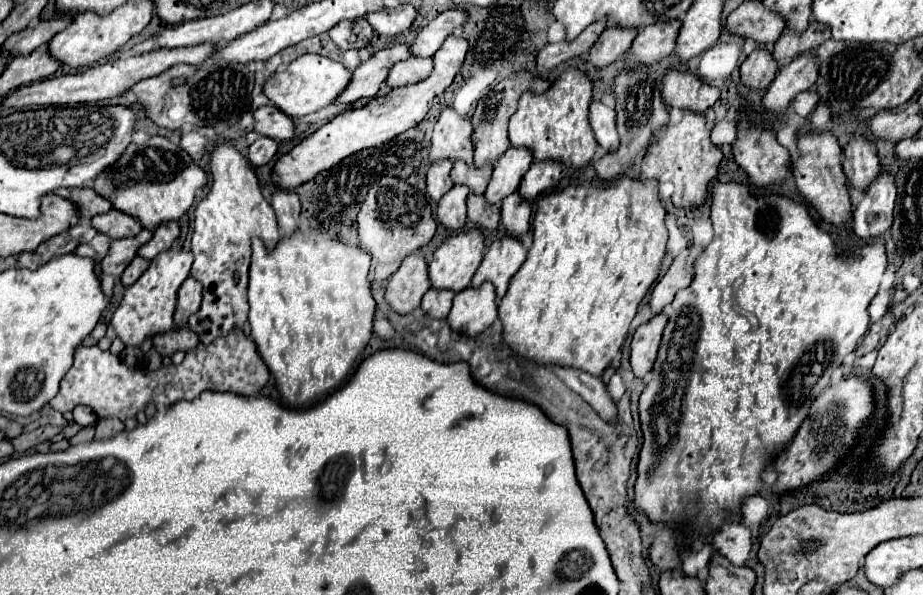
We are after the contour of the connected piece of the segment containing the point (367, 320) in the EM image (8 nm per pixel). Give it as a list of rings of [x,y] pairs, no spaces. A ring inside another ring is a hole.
[[[301,229],[293,231],[289,237],[281,237],[279,243],[273,247],[273,249],[267,249],[265,243],[261,239],[251,239],[251,267],[249,267],[249,323],[251,323],[251,337],[253,341],[257,343],[257,349],[261,353],[261,357],[265,359],[271,375],[275,377],[275,383],[277,383],[277,389],[283,397],[283,403],[287,407],[305,407],[305,405],[311,405],[311,403],[317,403],[319,399],[323,399],[325,395],[333,393],[335,389],[339,389],[347,377],[351,375],[351,369],[355,365],[355,359],[359,357],[359,353],[365,349],[365,345],[369,343],[371,339],[371,333],[373,333],[373,313],[375,313],[375,301],[371,297],[371,291],[369,291],[369,281],[367,281],[367,275],[369,275],[369,263],[371,263],[371,257],[367,251],[363,251],[361,247],[349,247],[345,245],[343,241],[339,239],[331,239],[331,237],[325,237],[325,233],[321,229],[311,229],[309,235],[303,235]]]

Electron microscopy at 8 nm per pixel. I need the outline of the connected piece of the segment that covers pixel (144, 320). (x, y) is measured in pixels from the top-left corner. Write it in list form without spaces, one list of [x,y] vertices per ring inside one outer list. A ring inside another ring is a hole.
[[[169,249],[161,255],[157,255],[151,261],[149,269],[131,287],[125,289],[125,295],[123,295],[117,311],[111,317],[111,325],[115,327],[117,337],[127,347],[139,347],[145,341],[145,337],[173,329],[173,311],[175,311],[175,301],[177,301],[177,289],[189,277],[191,263],[193,263],[191,251]]]

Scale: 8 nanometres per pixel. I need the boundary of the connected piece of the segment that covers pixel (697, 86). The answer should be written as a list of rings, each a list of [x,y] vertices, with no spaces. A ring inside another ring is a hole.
[[[669,69],[663,79],[663,101],[669,107],[687,107],[697,113],[709,113],[719,99],[719,89],[703,83],[691,73]]]

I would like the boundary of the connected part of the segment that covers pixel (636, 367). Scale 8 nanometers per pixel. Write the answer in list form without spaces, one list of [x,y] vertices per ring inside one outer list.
[[[663,311],[659,315],[655,315],[651,321],[643,323],[635,329],[633,343],[631,343],[631,365],[633,365],[633,371],[637,377],[645,377],[645,373],[651,371],[667,319],[669,317]]]

